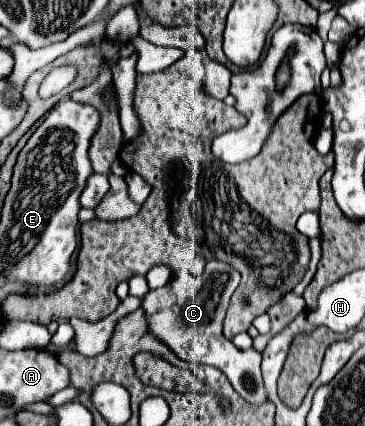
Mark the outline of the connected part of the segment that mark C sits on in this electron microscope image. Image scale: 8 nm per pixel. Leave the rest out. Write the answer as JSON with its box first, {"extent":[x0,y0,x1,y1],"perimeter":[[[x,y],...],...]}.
{"extent":[142,261,268,405],"perimeter":[[[208,261],[200,277],[174,277],[168,285],[148,291],[142,301],[142,309],[150,319],[150,329],[154,335],[158,335],[158,339],[162,339],[180,359],[220,369],[244,399],[248,399],[252,405],[262,405],[268,399],[266,391],[262,389],[260,353],[256,349],[238,349],[222,333],[222,321],[238,283],[240,273],[234,271],[228,263]]]}

